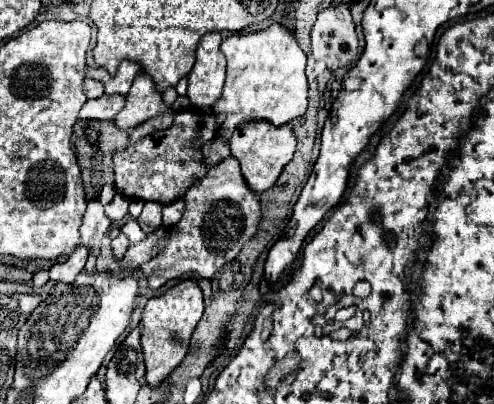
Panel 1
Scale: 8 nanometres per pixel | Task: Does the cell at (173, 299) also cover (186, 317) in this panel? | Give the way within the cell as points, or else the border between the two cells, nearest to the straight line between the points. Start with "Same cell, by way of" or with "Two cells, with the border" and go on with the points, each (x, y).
Same cell, by way of (186, 304)

